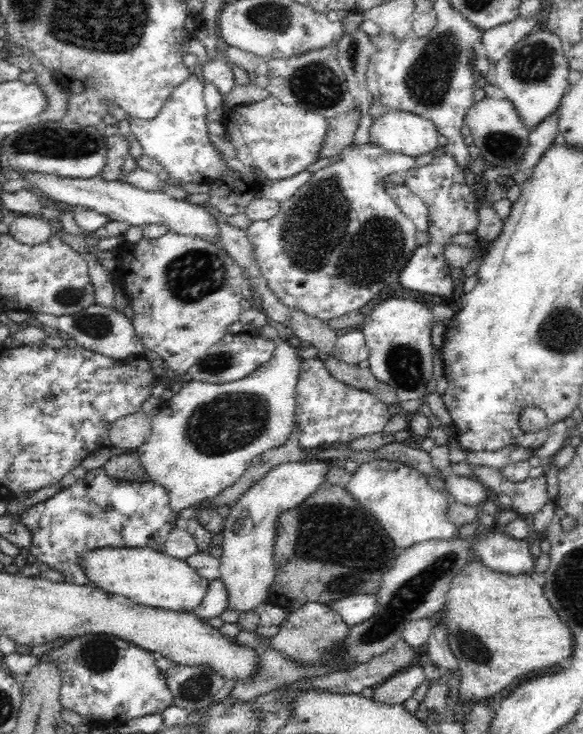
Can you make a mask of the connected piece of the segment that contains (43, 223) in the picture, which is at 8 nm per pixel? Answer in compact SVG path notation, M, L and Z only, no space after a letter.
M16 214L16 218L9 226L9 234L22 244L37 246L50 240L52 226L45 218L28 214Z

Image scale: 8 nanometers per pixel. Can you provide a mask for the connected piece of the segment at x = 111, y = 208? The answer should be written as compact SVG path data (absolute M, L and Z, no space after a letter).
M34 174L17 176L27 178L34 185L37 194L48 194L51 202L66 202L72 206L82 206L82 208L94 210L101 215L105 215L112 221L127 222L132 226L144 226L144 224L163 224L170 231L182 236L195 236L203 242L210 244L221 244L221 236L218 235L218 221L210 215L208 209L202 204L191 204L185 200L177 200L166 195L163 191L150 191L132 186L126 181L100 180L97 177L91 179L62 179L53 175Z

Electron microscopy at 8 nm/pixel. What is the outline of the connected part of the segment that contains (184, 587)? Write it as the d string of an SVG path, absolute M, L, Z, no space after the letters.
M98 548L82 556L86 575L96 588L120 595L143 607L159 607L166 611L193 612L206 596L210 581L198 574L184 560L150 548Z

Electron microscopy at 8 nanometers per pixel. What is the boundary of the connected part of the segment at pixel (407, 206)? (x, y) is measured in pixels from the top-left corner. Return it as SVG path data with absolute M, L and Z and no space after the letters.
M406 185L391 186L385 188L390 198L398 205L398 208L406 216L409 216L420 232L429 232L429 211L423 200L416 196Z

